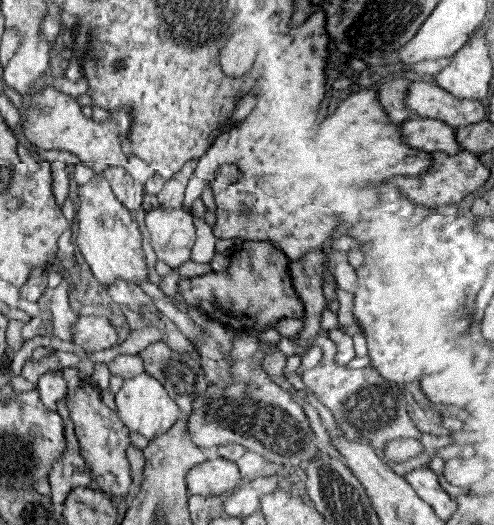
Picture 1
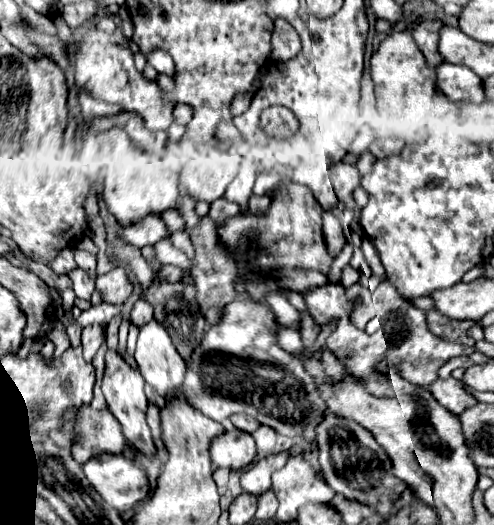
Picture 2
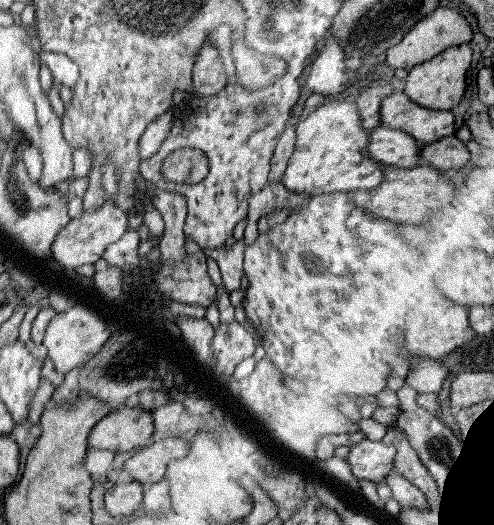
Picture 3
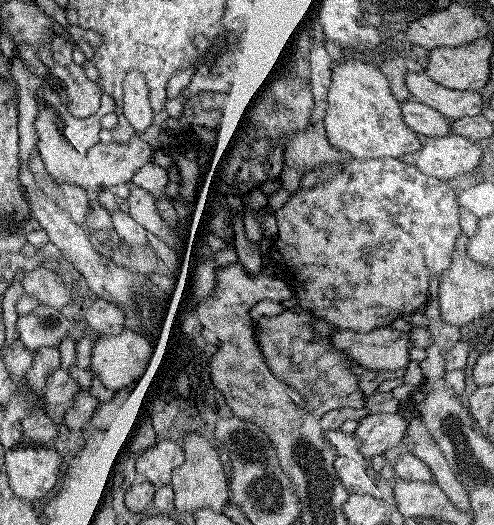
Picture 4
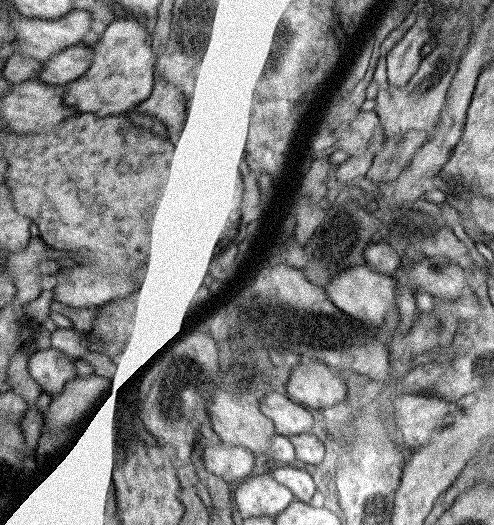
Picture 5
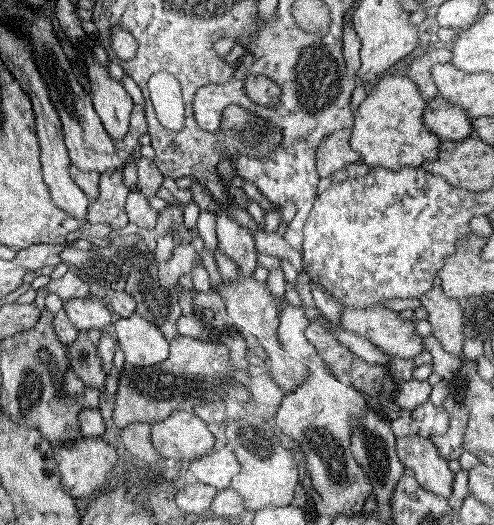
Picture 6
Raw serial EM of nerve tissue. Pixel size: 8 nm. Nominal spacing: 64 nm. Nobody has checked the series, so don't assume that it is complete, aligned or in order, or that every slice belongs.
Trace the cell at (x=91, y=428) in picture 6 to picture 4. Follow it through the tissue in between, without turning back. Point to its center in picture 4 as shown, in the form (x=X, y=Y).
(x=39, y=432)

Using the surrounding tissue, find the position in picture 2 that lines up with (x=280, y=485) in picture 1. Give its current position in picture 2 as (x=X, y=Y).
(x=293, y=461)

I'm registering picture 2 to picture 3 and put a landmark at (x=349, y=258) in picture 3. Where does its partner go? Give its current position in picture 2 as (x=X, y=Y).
(x=462, y=175)

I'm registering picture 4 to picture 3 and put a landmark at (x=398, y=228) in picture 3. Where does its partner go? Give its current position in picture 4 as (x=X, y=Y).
(x=434, y=182)

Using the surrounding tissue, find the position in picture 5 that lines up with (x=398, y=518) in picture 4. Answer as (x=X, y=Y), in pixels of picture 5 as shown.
(x=41, y=442)

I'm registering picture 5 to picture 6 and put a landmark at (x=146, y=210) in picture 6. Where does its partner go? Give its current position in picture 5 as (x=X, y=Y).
(x=351, y=162)

